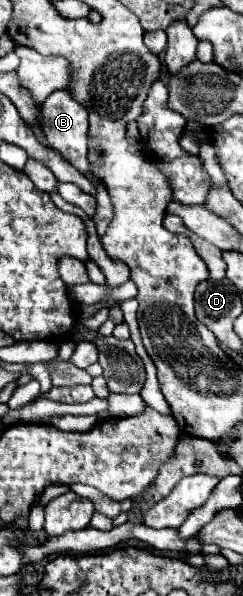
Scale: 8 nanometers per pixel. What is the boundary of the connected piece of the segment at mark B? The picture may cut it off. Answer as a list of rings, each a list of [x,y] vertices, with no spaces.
[[[55,91],[51,93],[45,103],[41,105],[41,113],[43,113],[43,119],[41,119],[41,133],[45,137],[45,143],[59,151],[63,155],[63,159],[67,159],[77,171],[85,173],[89,171],[89,161],[87,161],[87,151],[89,151],[89,145],[87,145],[87,129],[89,129],[89,123],[87,123],[87,111],[75,103],[75,99],[71,97],[69,91]]]

